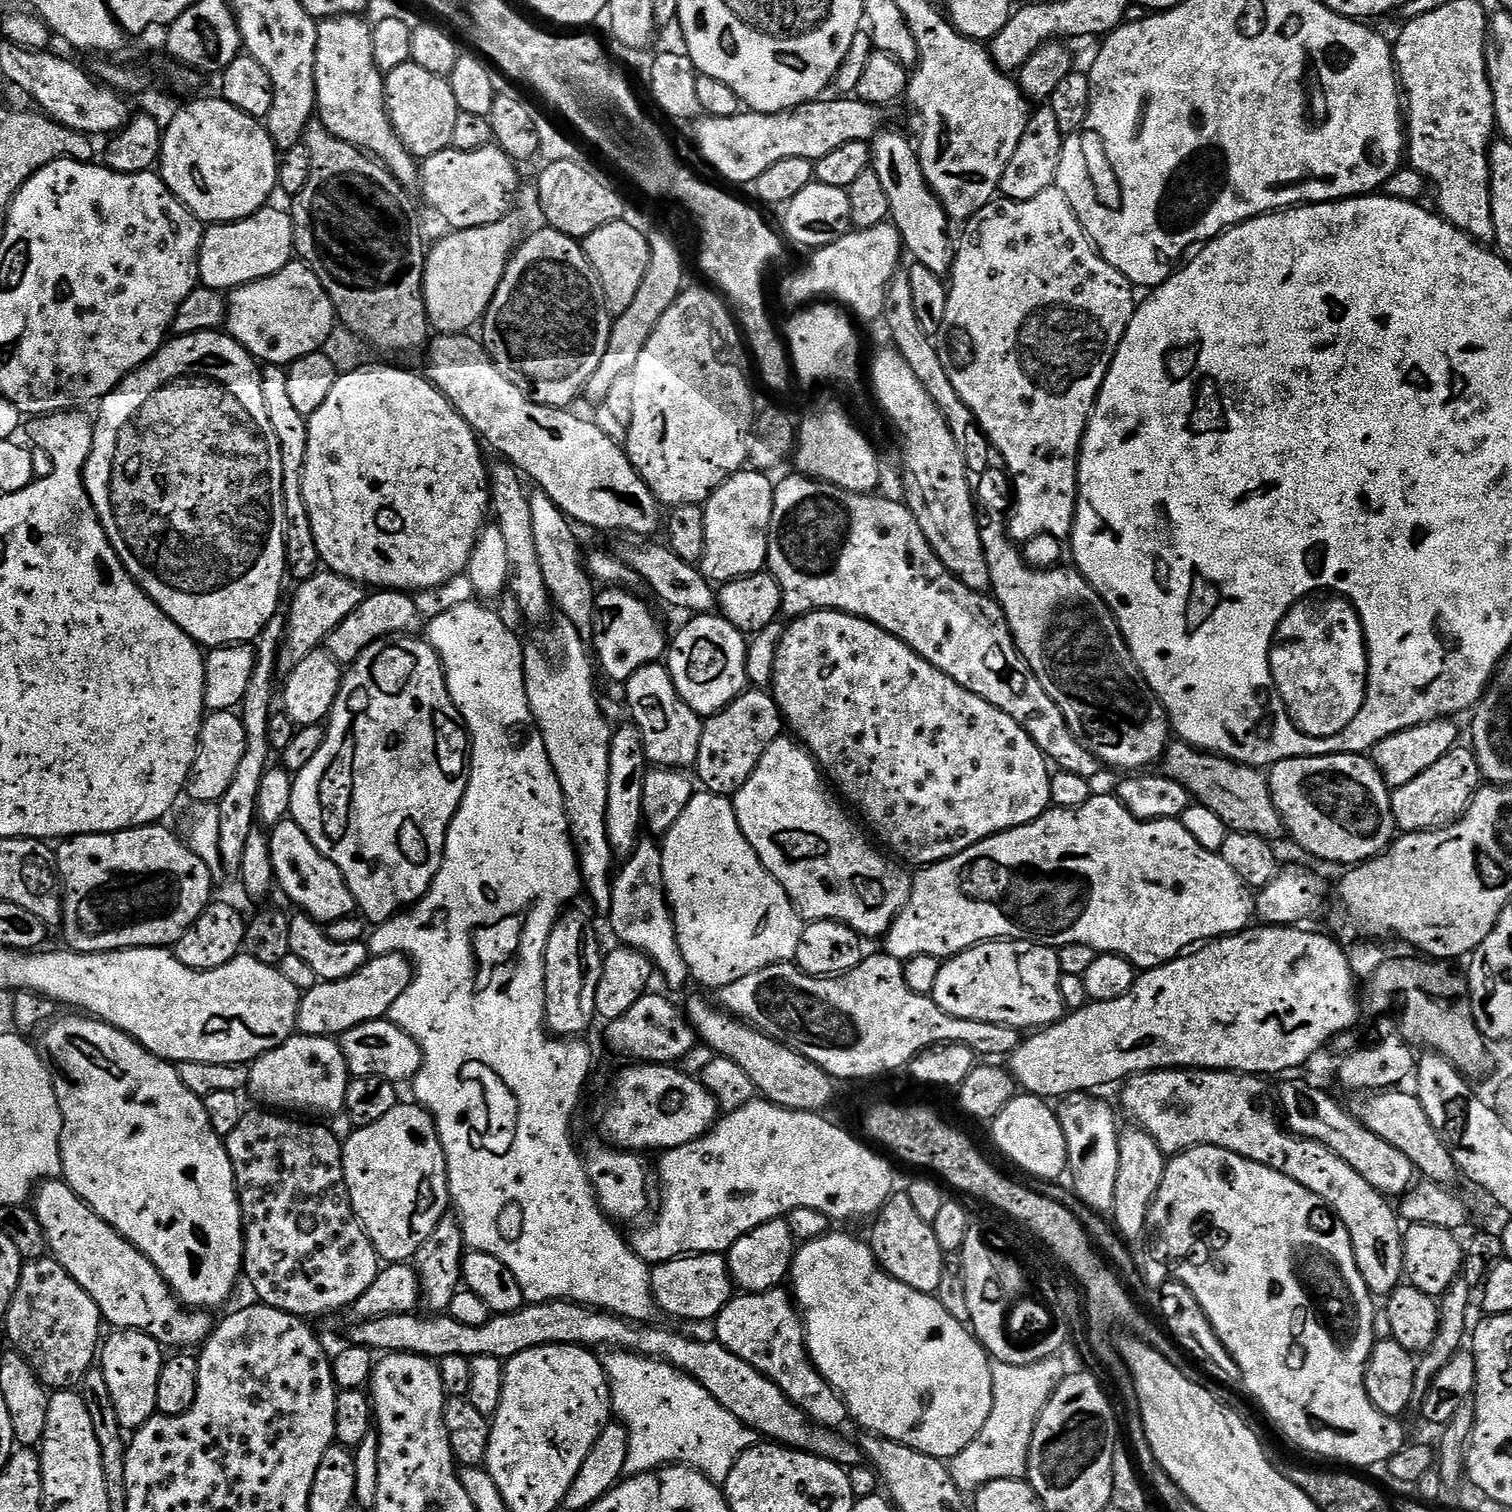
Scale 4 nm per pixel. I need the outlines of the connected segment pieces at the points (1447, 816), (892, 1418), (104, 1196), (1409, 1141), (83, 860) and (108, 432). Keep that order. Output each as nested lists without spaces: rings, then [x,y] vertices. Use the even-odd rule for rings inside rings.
[[[1457,746],[1447,752],[1430,770],[1422,770],[1414,782],[1391,789],[1392,813],[1401,833],[1431,832],[1446,828],[1464,815],[1476,793],[1482,787],[1482,777],[1476,753],[1468,746]]]
[[[829,1231],[827,1236],[801,1243],[796,1249],[796,1255],[792,1258],[792,1270],[790,1273],[791,1295],[794,1303],[802,1313],[804,1322],[804,1341],[808,1347],[808,1356],[812,1359],[812,1365],[826,1378],[826,1382],[848,1405],[848,1415],[851,1423],[864,1428],[865,1433],[874,1436],[884,1436],[887,1440],[893,1440],[899,1444],[910,1446],[927,1456],[933,1456],[936,1460],[951,1461],[952,1457],[966,1447],[973,1438],[986,1426],[986,1418],[990,1418],[990,1410],[994,1402],[994,1390],[992,1389],[992,1366],[988,1352],[982,1347],[980,1341],[972,1334],[968,1324],[958,1322],[951,1314],[946,1314],[942,1302],[938,1302],[935,1295],[918,1290],[910,1290],[902,1282],[898,1282],[889,1272],[885,1272],[876,1260],[871,1247],[844,1232]]]
[[[87,1014],[68,1015],[72,1016],[64,1016],[61,1020],[53,1019],[39,1033],[41,1036],[40,1044],[38,1043],[40,1057],[52,1073],[54,1094],[58,1098],[58,1106],[64,1119],[64,1125],[60,1130],[60,1157],[64,1167],[64,1183],[71,1186],[80,1200],[87,1202],[117,1234],[130,1241],[160,1271],[162,1278],[181,1304],[192,1310],[213,1310],[212,1308],[222,1307],[231,1298],[232,1291],[236,1288],[236,1279],[241,1279],[244,1266],[244,1219],[240,1213],[234,1166],[228,1157],[227,1143],[218,1134],[214,1134],[206,1118],[203,1099],[186,1090],[186,1086],[182,1086],[179,1071],[169,1061],[153,1056],[137,1040],[106,1022]]]
[[[1399,1087],[1387,1089],[1383,1092],[1373,1092],[1361,1095],[1350,1107],[1351,1115],[1357,1117],[1364,1127],[1369,1128],[1382,1142],[1390,1142],[1394,1150],[1402,1150],[1406,1158],[1410,1158],[1413,1169],[1420,1172],[1425,1181],[1434,1184],[1447,1185],[1448,1179],[1456,1172],[1456,1163],[1446,1146],[1434,1134],[1434,1126],[1430,1126],[1430,1118],[1426,1118],[1426,1110],[1422,1110],[1422,1102],[1411,1091],[1400,1092]]]
[[[163,823],[145,824],[143,828],[127,828],[121,832],[95,832],[92,836],[69,836],[64,844],[54,852],[54,863],[58,873],[58,879],[62,889],[64,902],[64,915],[62,917],[62,929],[64,928],[64,940],[69,949],[74,952],[117,952],[123,948],[168,948],[175,945],[182,934],[194,923],[201,914],[213,903],[212,883],[214,877],[206,862],[192,852],[192,849],[183,839],[179,840],[168,828],[163,828]]]
[[[220,330],[210,332],[199,332],[198,334],[190,334],[189,336],[177,336],[169,339],[164,347],[145,362],[145,364],[137,368],[135,372],[131,372],[124,381],[120,383],[103,400],[99,401],[100,417],[94,420],[94,431],[92,434],[92,449],[90,450],[90,458],[84,467],[84,485],[92,499],[94,510],[98,514],[98,518],[102,522],[102,526],[106,530],[106,534],[110,538],[110,542],[114,546],[114,550],[118,554],[118,558],[126,566],[126,570],[130,573],[141,590],[155,602],[160,609],[166,613],[176,625],[184,631],[188,637],[196,641],[197,644],[205,649],[225,648],[227,644],[246,644],[255,641],[267,623],[270,622],[272,616],[277,615],[282,608],[282,600],[280,604],[280,591],[284,588],[284,580],[286,581],[286,550],[284,549],[284,491],[282,490],[282,454],[278,446],[278,438],[274,434],[274,426],[270,426],[270,418],[266,418],[266,401],[262,399],[262,382],[260,381],[261,369],[258,367],[257,361],[245,350],[234,337],[225,334]]]

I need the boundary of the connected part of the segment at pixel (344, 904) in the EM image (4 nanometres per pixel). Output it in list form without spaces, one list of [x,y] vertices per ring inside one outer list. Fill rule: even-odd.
[[[285,818],[270,832],[272,846],[272,865],[276,871],[275,883],[297,904],[303,915],[312,917],[317,922],[341,920],[357,911],[356,900],[346,886],[344,876],[324,857],[306,838],[306,834],[296,825],[295,820]]]

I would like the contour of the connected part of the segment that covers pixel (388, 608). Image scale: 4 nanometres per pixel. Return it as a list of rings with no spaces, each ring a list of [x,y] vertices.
[[[376,590],[365,595],[362,606],[358,606],[358,610],[347,616],[328,636],[326,650],[341,666],[347,666],[356,661],[366,646],[382,638],[419,633],[422,628],[420,608],[412,600],[415,599],[409,593],[399,590]]]

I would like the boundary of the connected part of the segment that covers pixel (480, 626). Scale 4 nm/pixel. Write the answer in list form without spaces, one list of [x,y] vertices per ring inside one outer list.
[[[475,602],[476,604],[456,604],[453,608],[448,608],[445,612],[440,612],[432,621],[427,621],[426,639],[429,644],[432,645],[433,650],[440,656],[440,665],[444,667],[444,677],[448,683],[448,693],[450,698],[454,702],[454,706],[460,712],[460,716],[464,720],[464,727],[468,729],[468,735],[470,737],[470,767],[468,770],[468,785],[464,791],[464,797],[460,803],[459,810],[456,811],[456,816],[452,819],[452,825],[448,827],[448,837],[444,843],[444,857],[440,863],[440,869],[438,874],[434,878],[434,882],[429,886],[428,893],[421,899],[416,901],[415,904],[411,905],[407,910],[401,910],[396,915],[391,916],[389,920],[384,924],[377,924],[371,929],[370,935],[367,937],[366,943],[368,946],[369,953],[372,956],[385,956],[386,954],[394,954],[395,952],[401,952],[402,955],[408,957],[414,965],[414,975],[410,986],[406,986],[404,993],[396,999],[394,1006],[390,1006],[390,1010],[387,1014],[387,1019],[391,1020],[392,1023],[398,1025],[402,1031],[406,1034],[410,1034],[410,1038],[414,1038],[414,1042],[420,1047],[420,1069],[416,1072],[414,1079],[411,1081],[410,1087],[414,1095],[415,1103],[419,1104],[421,1108],[432,1116],[432,1119],[436,1124],[436,1134],[442,1144],[442,1150],[444,1151],[444,1161],[446,1162],[446,1170],[448,1171],[448,1195],[450,1197],[451,1207],[456,1208],[455,1215],[458,1217],[458,1227],[460,1233],[464,1236],[464,1247],[465,1249],[473,1252],[481,1252],[482,1254],[490,1254],[494,1258],[498,1258],[498,1262],[502,1262],[502,1266],[506,1266],[506,1270],[510,1270],[510,1274],[514,1274],[514,1278],[518,1278],[518,1286],[522,1286],[522,1294],[524,1295],[525,1301],[530,1304],[546,1304],[549,1300],[566,1300],[574,1304],[583,1304],[586,1308],[595,1308],[597,1310],[603,1310],[611,1312],[614,1316],[623,1316],[625,1320],[633,1322],[648,1322],[653,1318],[652,1315],[657,1315],[658,1309],[656,1307],[656,1299],[652,1297],[652,1274],[649,1265],[645,1264],[642,1258],[638,1258],[636,1253],[632,1251],[632,1245],[627,1239],[624,1240],[615,1232],[613,1221],[609,1220],[605,1216],[604,1212],[600,1208],[600,1202],[596,1198],[596,1191],[592,1189],[592,1183],[590,1182],[586,1170],[584,1169],[584,1161],[581,1153],[576,1152],[576,1148],[572,1145],[572,1136],[568,1131],[572,1128],[572,1107],[580,1100],[580,1095],[584,1092],[584,1083],[588,1080],[588,1075],[592,1072],[592,1052],[583,1044],[583,1039],[580,1038],[553,1038],[545,1023],[544,1023],[544,955],[546,954],[546,942],[550,938],[550,934],[554,930],[557,920],[560,919],[562,913],[569,907],[568,904],[576,895],[581,895],[582,892],[582,881],[580,878],[580,865],[576,863],[576,847],[572,845],[572,836],[568,833],[568,815],[564,809],[564,795],[562,794],[562,786],[558,782],[558,778],[554,774],[554,766],[550,766],[550,758],[546,754],[546,746],[544,745],[544,739],[540,733],[540,729],[536,727],[536,720],[532,716],[530,710],[530,702],[526,698],[526,682],[524,681],[524,650],[525,645],[520,644],[520,640],[515,631],[506,628],[505,623],[499,617],[496,610],[491,607],[483,608],[483,603]]]

